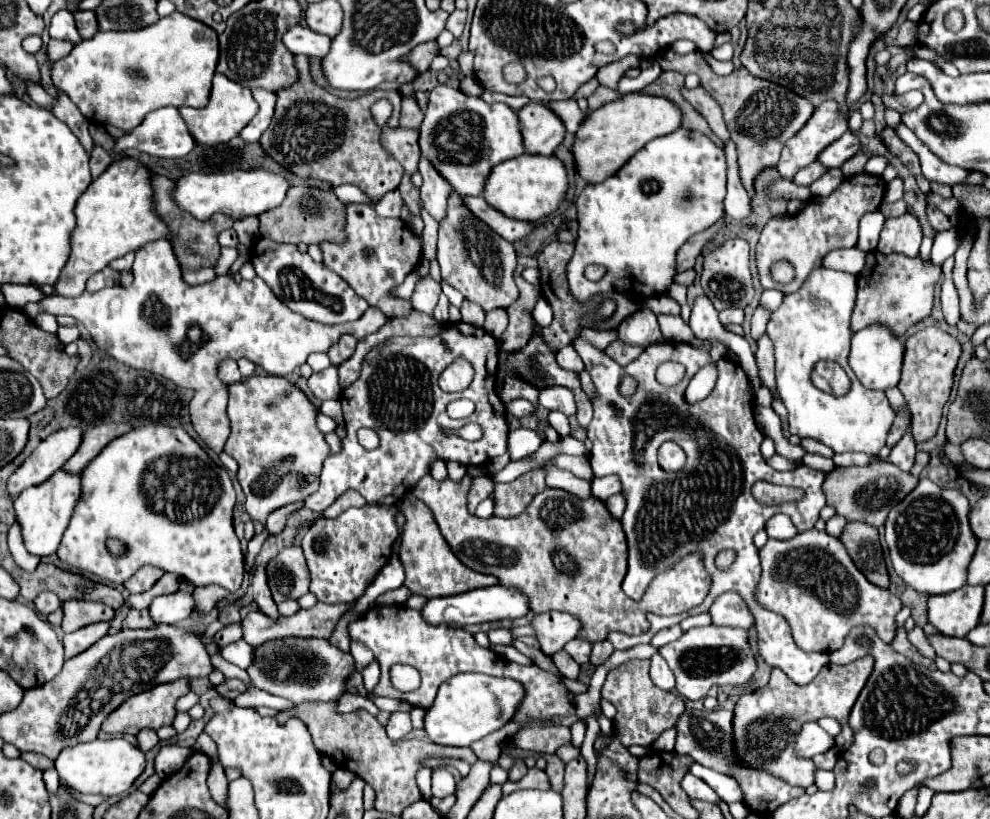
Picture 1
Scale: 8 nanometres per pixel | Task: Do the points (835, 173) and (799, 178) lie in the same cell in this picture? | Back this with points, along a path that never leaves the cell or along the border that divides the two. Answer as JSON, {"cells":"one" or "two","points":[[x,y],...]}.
{"cells":"two","points":[[810,187],[811,184],[813,184],[813,182],[816,182],[825,172],[827,172],[828,169]]}

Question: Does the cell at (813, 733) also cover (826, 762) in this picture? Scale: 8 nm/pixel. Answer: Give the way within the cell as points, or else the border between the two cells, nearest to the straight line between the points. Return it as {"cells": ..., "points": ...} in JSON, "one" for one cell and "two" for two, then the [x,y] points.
{"cells":"two","points":[[811,759],[813,756],[816,756],[817,754],[822,754],[828,752],[830,749],[833,749]]}

